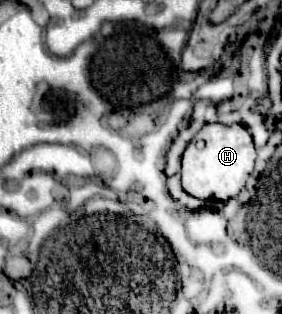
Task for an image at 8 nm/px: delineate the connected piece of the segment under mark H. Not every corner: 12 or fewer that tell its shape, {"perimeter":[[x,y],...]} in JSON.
{"perimeter":[[205,124],[183,152],[183,190],[227,202],[255,146],[245,126]]}

